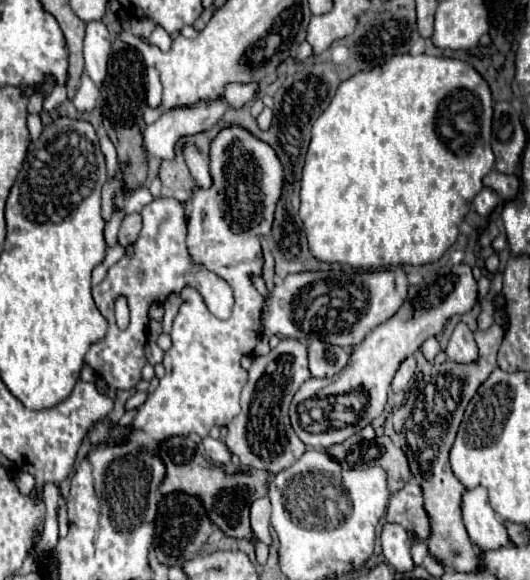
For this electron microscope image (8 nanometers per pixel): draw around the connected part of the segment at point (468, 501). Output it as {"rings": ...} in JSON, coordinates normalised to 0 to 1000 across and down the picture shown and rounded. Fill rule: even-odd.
{"rings":[[[915,840],[877,843],[870,860],[870,881],[885,929],[904,947],[904,953],[960,940],[957,912],[949,898],[938,895],[938,884],[923,874]]]}

